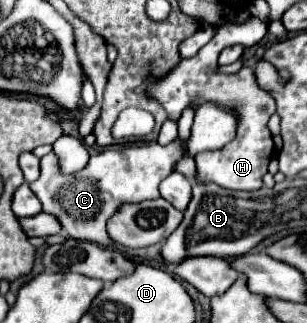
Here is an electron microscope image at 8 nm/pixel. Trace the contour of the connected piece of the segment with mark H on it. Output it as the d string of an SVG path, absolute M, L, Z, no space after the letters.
M249 16L241 24L223 24L219 26L215 38L205 44L193 58L181 58L177 66L161 78L149 74L145 82L137 88L139 94L145 94L147 98L159 102L173 122L181 118L181 112L185 108L191 106L193 110L197 110L205 102L213 102L219 104L219 108L231 108L231 112L235 112L237 136L221 150L205 150L195 154L199 182L213 182L227 190L259 190L263 186L263 176L267 174L267 166L273 154L273 140L267 122L271 114L275 114L275 100L259 88L259 84L255 82L255 70L249 66L243 66L235 74L217 72L217 56L219 48L236 44L250 47L259 43L265 34L267 24L255 16Z

